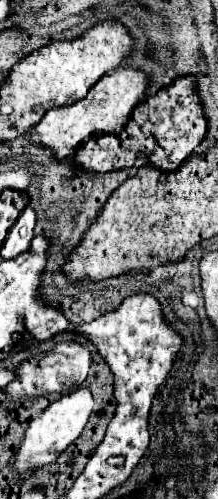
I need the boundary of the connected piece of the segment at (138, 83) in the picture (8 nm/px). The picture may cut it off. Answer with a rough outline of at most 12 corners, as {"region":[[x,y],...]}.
{"region":[[142,70],[102,76],[52,108],[28,142],[58,160],[94,134],[122,132],[142,100]]}

